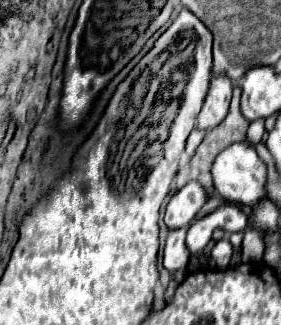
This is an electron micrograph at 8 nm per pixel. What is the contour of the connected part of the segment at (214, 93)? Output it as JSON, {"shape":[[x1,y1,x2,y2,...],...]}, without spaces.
{"shape":[[213,72,211,82,209,82,207,98,205,98,203,108,199,112,199,118,197,118,197,126,203,128,203,130,215,128,227,116,231,96,233,96,231,78,225,72,223,74]]}

